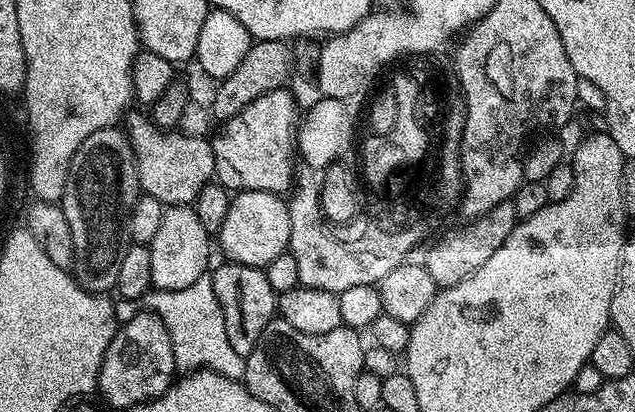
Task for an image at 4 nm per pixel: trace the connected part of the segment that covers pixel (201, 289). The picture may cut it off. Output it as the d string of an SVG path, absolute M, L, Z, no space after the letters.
M212 277L200 278L195 280L195 284L190 284L187 288L179 288L178 290L154 289L148 295L148 302L148 309L156 314L157 319L164 324L171 336L171 344L175 348L175 364L178 371L192 372L204 368L228 378L244 379L245 358L239 356L239 352L235 352L235 348L231 348L231 344L227 340L227 324L223 324L223 308L215 296Z

